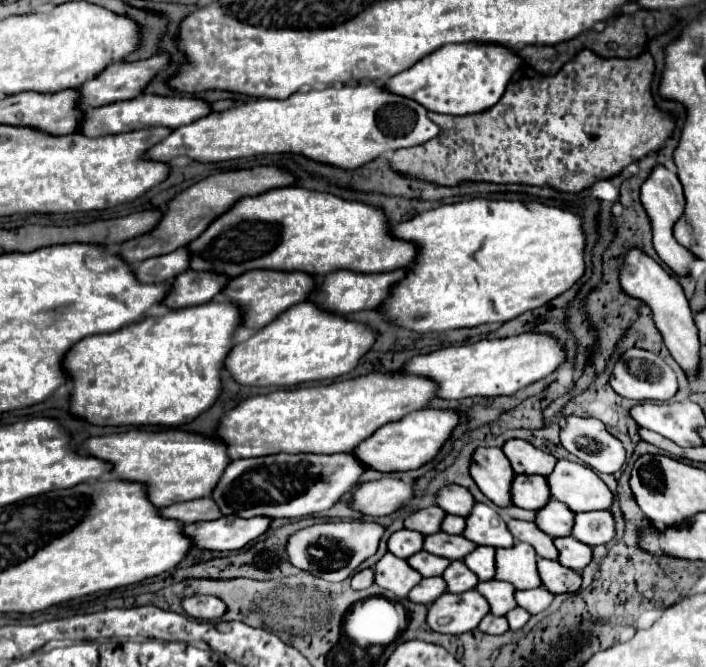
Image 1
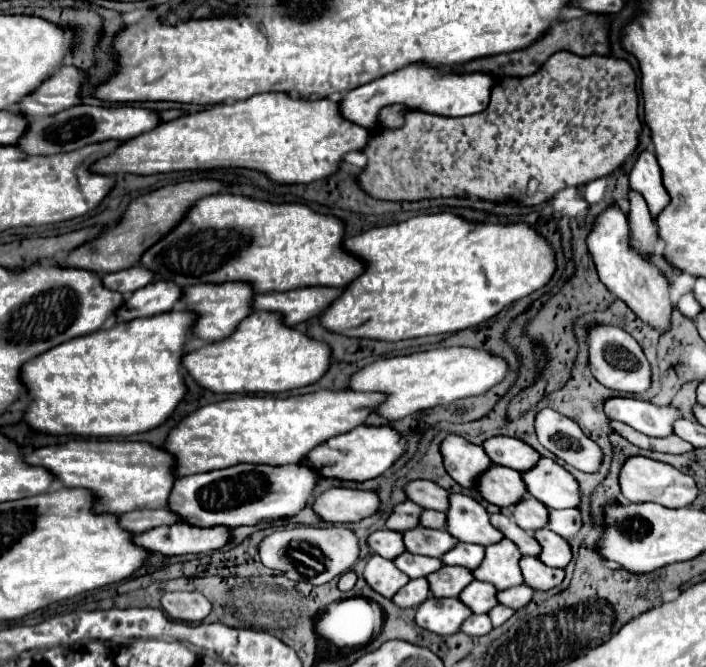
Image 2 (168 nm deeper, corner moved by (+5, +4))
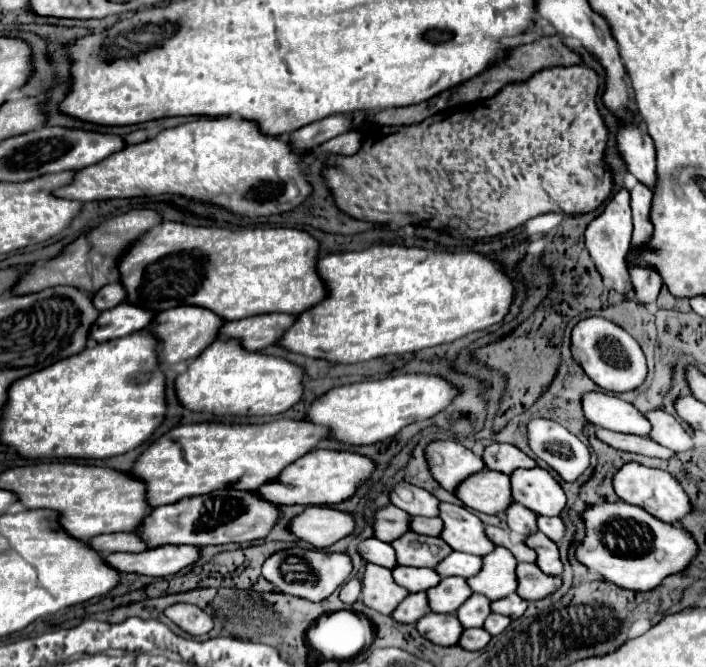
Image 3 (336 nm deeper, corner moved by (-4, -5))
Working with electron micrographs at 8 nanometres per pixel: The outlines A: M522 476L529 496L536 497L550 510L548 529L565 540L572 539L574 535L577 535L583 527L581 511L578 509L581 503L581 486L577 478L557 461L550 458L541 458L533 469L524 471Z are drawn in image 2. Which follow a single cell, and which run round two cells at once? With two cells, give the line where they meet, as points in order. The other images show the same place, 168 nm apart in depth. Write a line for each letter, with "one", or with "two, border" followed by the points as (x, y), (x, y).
A: two, border (577, 508), (552, 508), (550, 510)

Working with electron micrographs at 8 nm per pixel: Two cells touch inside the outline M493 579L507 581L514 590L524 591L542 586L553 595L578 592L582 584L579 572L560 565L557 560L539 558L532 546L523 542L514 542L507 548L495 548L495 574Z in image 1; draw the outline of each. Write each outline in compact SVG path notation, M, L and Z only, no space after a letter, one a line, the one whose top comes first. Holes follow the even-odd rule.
M514 542L507 548L495 548L493 579L507 581L518 591L537 589L542 585L537 561L539 557L533 547L523 542Z
M539 558L537 569L541 586L553 595L581 590L582 578L579 572L560 565L557 560Z

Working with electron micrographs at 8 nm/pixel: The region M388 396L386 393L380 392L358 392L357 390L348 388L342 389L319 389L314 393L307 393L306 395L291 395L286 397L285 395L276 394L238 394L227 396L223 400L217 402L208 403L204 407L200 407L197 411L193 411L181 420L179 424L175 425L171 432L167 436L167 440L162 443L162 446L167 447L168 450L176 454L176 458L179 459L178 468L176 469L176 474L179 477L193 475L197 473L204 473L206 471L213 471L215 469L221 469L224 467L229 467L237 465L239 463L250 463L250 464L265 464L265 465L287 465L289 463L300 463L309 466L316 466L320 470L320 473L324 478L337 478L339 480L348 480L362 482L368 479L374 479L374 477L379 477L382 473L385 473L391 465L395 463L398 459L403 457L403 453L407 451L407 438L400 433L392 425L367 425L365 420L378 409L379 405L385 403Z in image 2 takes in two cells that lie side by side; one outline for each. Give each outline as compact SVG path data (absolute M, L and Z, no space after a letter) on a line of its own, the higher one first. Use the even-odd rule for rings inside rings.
M348 388L342 389L319 389L314 393L306 395L285 395L276 394L238 394L227 396L223 400L208 403L193 411L175 425L167 436L167 440L162 446L176 454L179 459L176 474L179 477L204 473L237 465L239 463L265 464L265 465L287 465L289 463L303 462L312 449L318 445L337 437L349 433L361 424L378 409L379 405L385 403L388 396L380 392L358 392Z
M361 424L356 429L331 437L308 453L302 464L316 466L324 478L362 482L379 477L407 451L407 438L392 425Z

